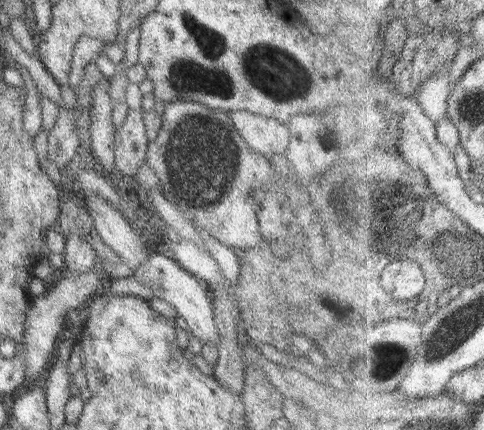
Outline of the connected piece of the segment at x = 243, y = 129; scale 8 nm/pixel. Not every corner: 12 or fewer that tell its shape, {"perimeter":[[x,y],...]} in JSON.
{"perimeter":[[227,113],[245,144],[265,156],[283,154],[288,128],[271,118]]}

